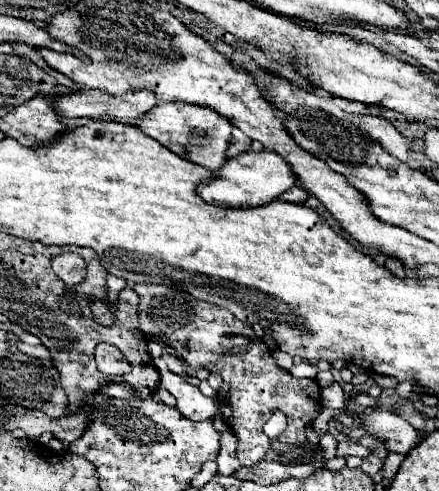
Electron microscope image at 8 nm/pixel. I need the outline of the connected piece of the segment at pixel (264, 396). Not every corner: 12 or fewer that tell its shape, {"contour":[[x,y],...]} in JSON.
{"contour":[[140,283],[146,335],[214,390],[240,465],[272,445],[284,411],[284,443],[304,443],[322,407],[294,391],[250,325],[176,287]]}

